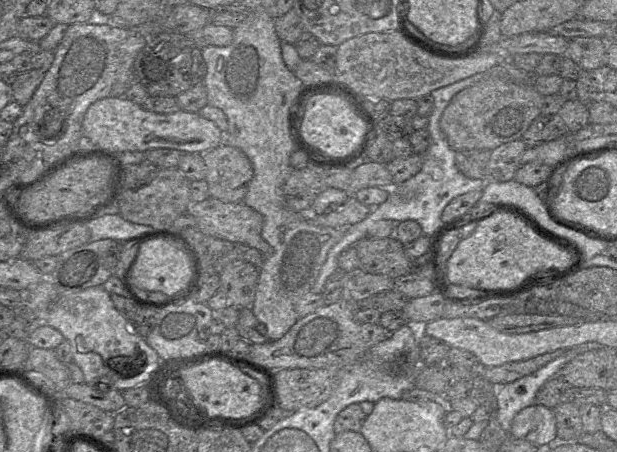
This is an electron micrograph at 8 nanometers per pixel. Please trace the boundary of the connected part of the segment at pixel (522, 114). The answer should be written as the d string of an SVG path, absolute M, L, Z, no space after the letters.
M481 75L472 86L454 95L441 115L440 128L455 151L494 150L502 144L522 139L532 122L541 115L542 98L532 84Z

